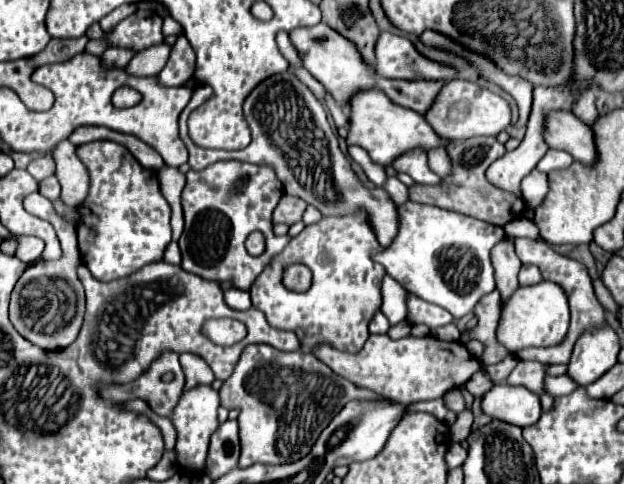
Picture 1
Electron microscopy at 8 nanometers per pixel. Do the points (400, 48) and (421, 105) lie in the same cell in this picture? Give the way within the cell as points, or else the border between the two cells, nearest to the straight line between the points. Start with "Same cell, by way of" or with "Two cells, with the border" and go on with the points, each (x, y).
Two cells, with the border (376, 77), (399, 80), (444, 81)

